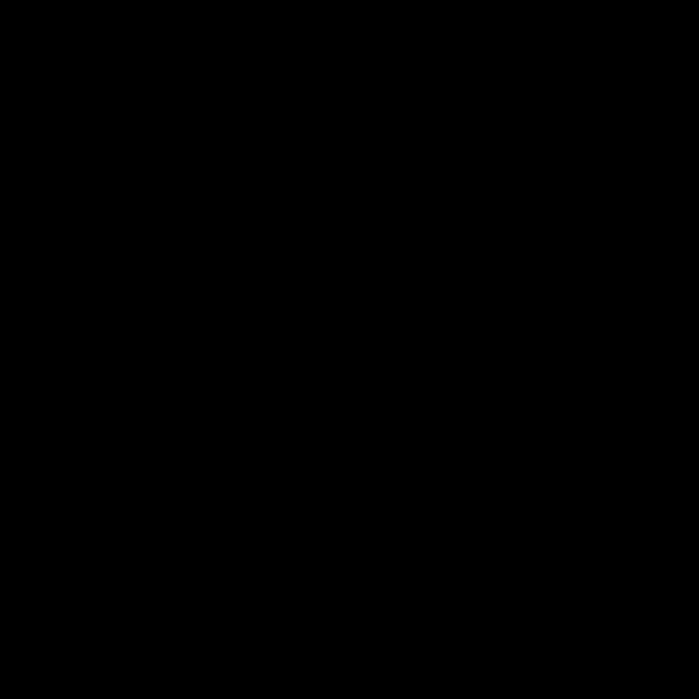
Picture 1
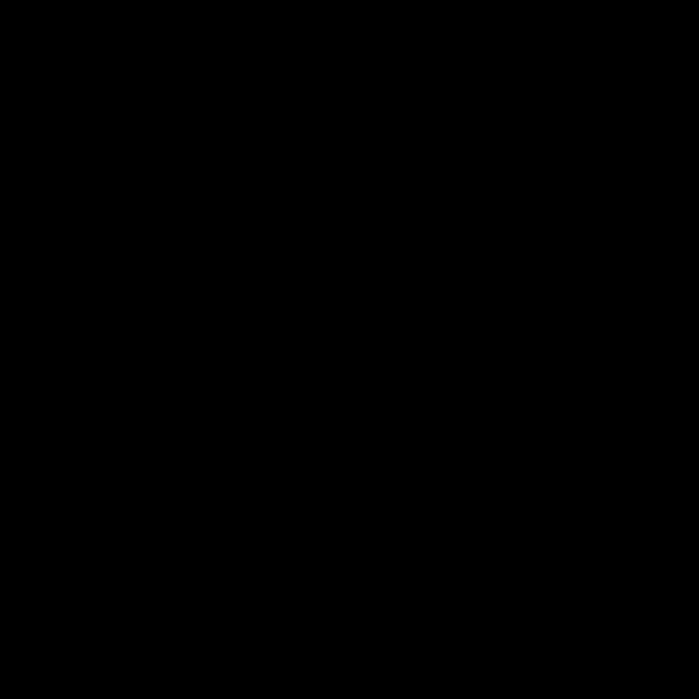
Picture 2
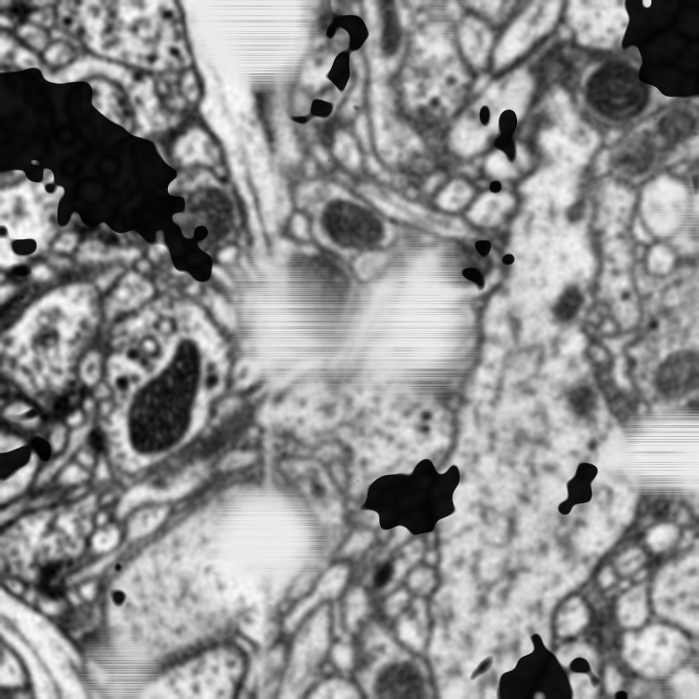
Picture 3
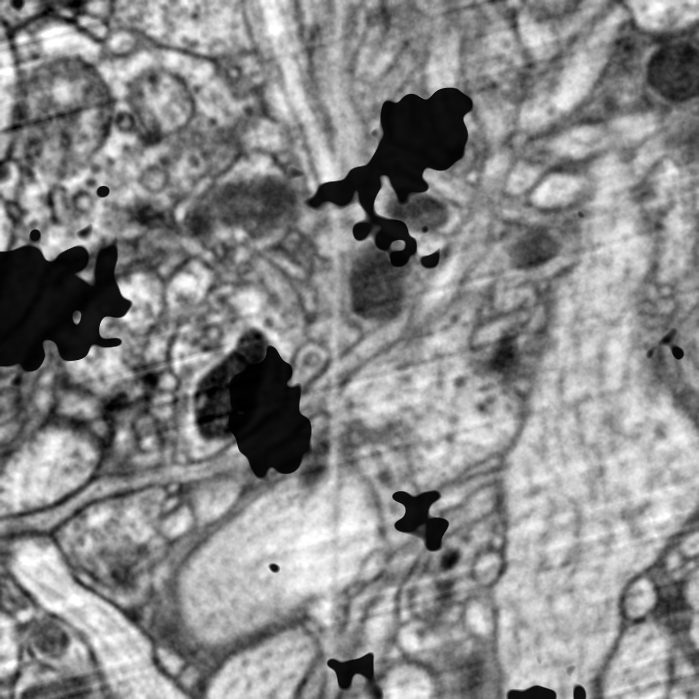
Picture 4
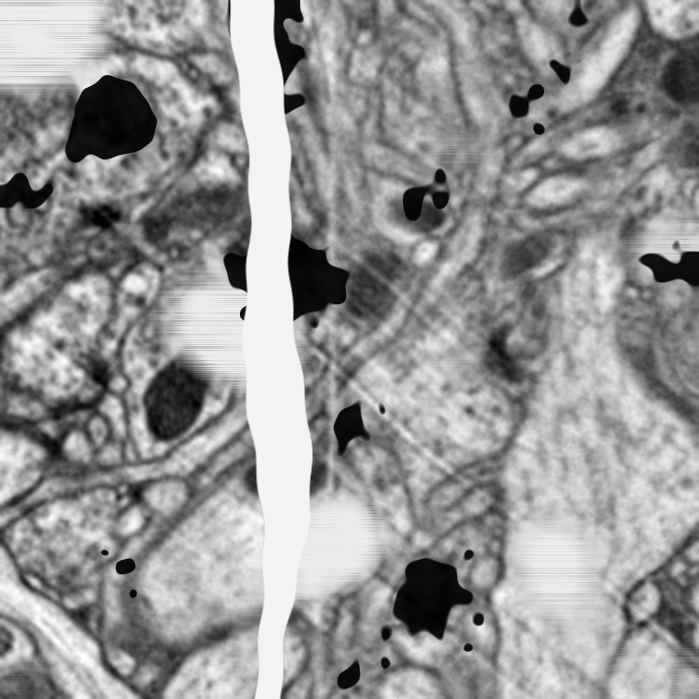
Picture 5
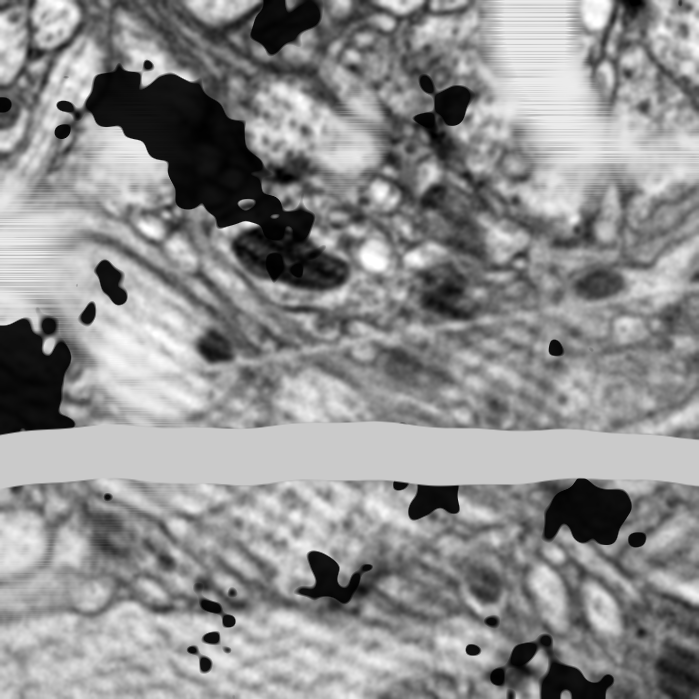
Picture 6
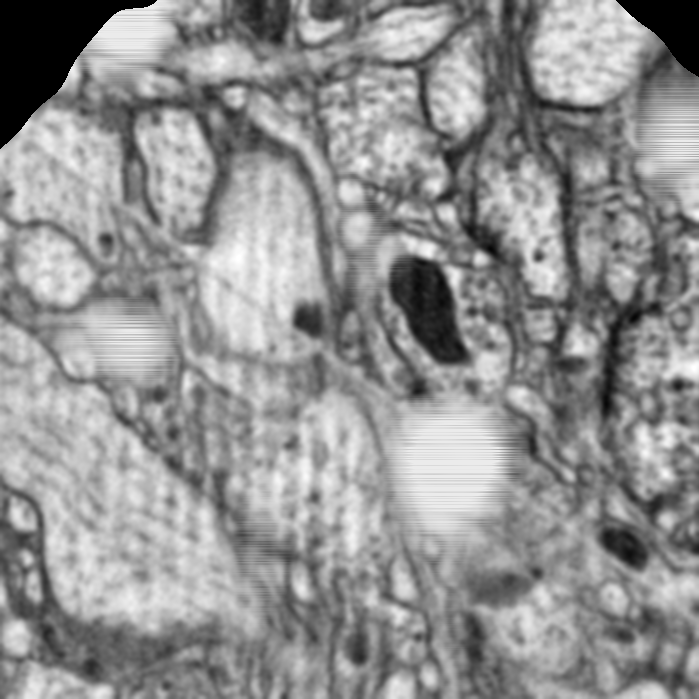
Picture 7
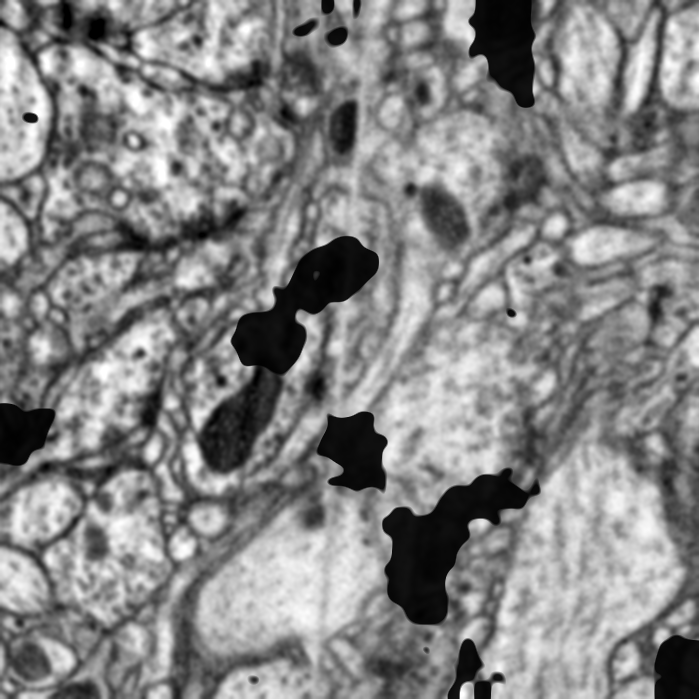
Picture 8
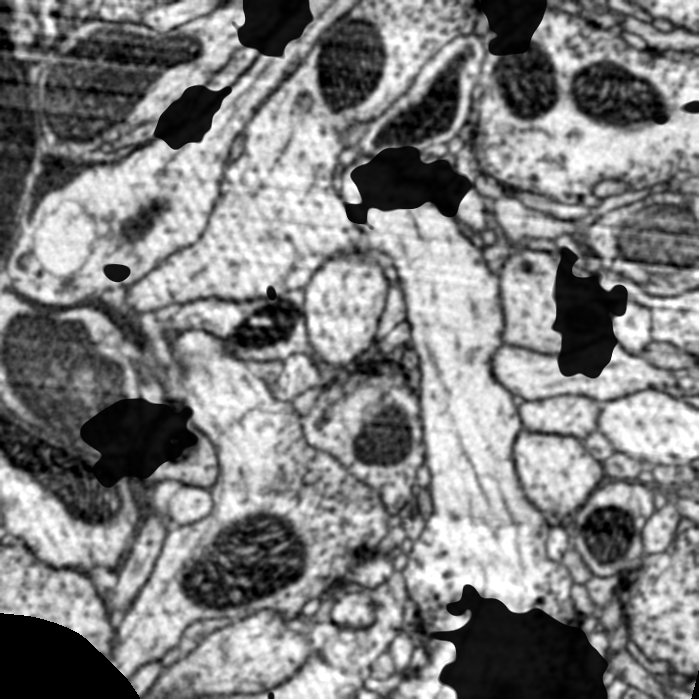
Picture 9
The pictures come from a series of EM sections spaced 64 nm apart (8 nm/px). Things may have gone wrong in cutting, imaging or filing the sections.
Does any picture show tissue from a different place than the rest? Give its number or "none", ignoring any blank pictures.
9

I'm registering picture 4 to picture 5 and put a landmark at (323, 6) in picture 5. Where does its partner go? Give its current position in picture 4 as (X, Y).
(327, 4)

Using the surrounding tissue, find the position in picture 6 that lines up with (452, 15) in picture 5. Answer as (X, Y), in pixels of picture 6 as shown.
(697, 405)

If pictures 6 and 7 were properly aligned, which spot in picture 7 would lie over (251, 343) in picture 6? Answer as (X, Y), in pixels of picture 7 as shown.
(338, 339)

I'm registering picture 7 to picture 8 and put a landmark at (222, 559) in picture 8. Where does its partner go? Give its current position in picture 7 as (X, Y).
(317, 221)

